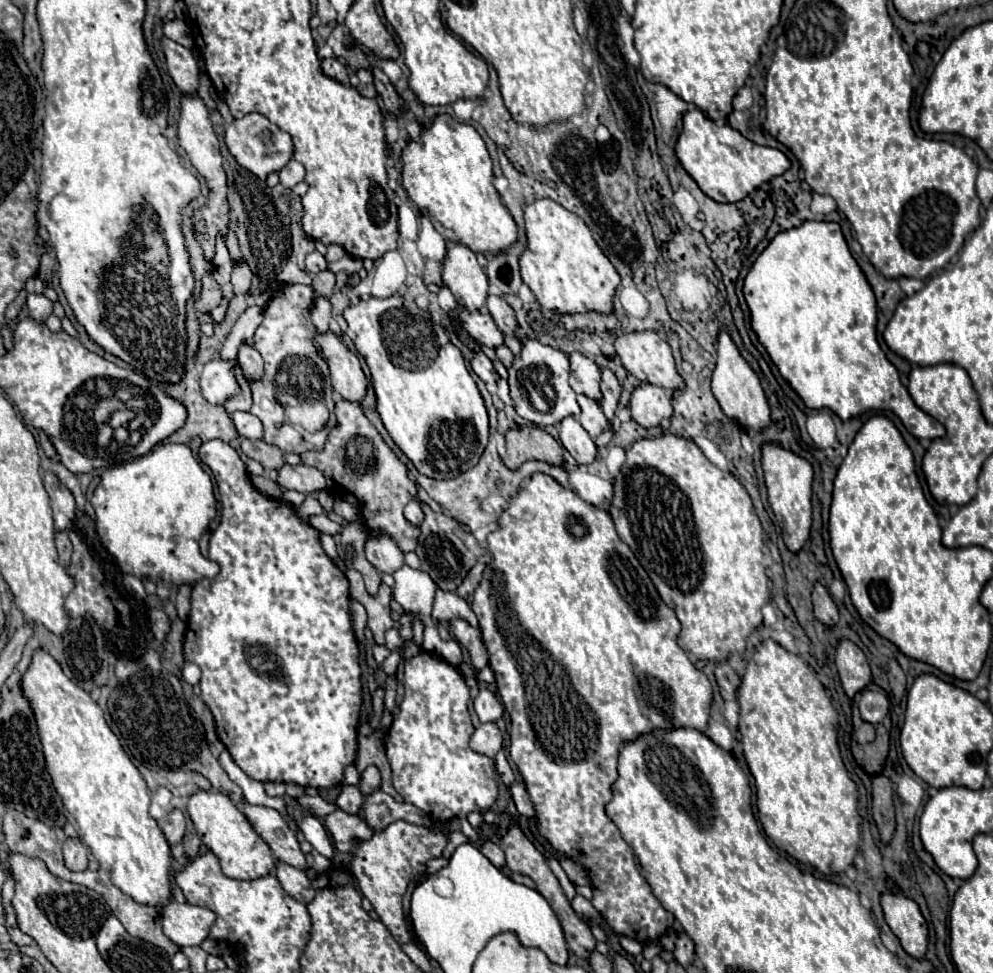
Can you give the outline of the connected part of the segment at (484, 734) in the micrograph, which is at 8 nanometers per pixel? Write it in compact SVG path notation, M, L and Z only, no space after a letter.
M481 723L475 733L471 735L471 741L469 741L469 747L477 753L483 753L487 757L495 757L497 751L503 747L503 737L501 737L501 731L495 723Z

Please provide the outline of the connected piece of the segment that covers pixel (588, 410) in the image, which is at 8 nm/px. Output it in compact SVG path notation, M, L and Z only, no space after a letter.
M579 395L579 397L577 397L577 403L581 405L579 423L585 427L585 431L587 431L593 439L599 437L599 435L609 427L609 421L607 421L607 417L603 415L601 407L599 407L593 399L589 399L589 397L585 397L585 395Z

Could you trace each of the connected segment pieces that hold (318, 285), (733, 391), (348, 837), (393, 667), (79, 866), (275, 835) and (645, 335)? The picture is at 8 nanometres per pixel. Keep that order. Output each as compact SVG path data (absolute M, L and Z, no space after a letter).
M329 270L315 274L312 281L312 287L315 295L330 298L333 294L335 282L335 274Z
M723 327L721 333L719 333L719 341L717 341L717 367L713 371L711 389L713 389L713 395L719 401L721 409L725 411L725 415L735 419L739 425L743 425L747 429L749 427L765 429L769 425L769 421L771 421L769 419L769 405L767 405L763 387L759 383L759 377L751 369L751 365L743 359L743 355L739 353L739 349L733 343L727 327Z
M341 809L327 815L323 821L335 839L335 847L343 853L353 851L357 843L373 837L373 831L367 827L367 823L359 815L347 815Z
M395 649L385 661L383 661L383 671L387 673L387 675L395 675L397 673L397 665L399 665L399 651L401 649Z
M67 837L63 843L63 857L65 857L65 865L71 871L85 871L87 869L87 849L85 845L79 841L79 837Z
M245 803L243 813L251 821L255 831L267 841L267 845L271 847L273 855L279 861L289 863L291 867L297 867L301 871L309 869L305 855L299 849L299 841L297 841L295 833L289 829L289 825L285 823L285 819L281 817L279 811Z
M641 331L641 333L623 335L623 337L619 337L615 341L615 349L617 349L617 355L623 361L625 369L631 375L635 375L641 383L653 383L657 387L671 389L671 391L685 389L685 381L677 373L675 359L671 355L671 347L669 347L669 343L659 333L655 333L655 331Z

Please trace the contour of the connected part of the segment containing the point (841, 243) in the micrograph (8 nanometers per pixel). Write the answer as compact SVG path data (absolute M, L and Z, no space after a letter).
M805 221L799 227L777 233L749 269L743 295L751 311L753 331L807 407L829 407L843 421L871 409L893 411L917 439L939 439L945 435L945 427L913 403L897 367L879 347L875 293L853 259L839 223Z

